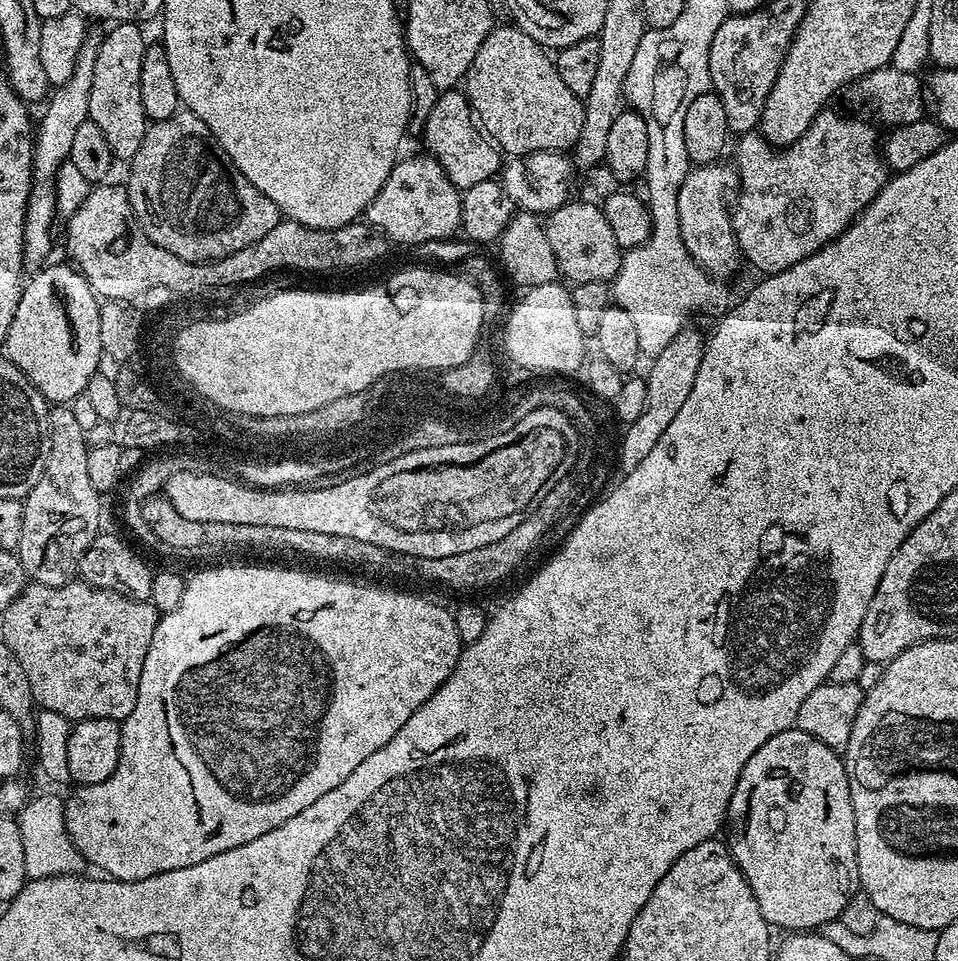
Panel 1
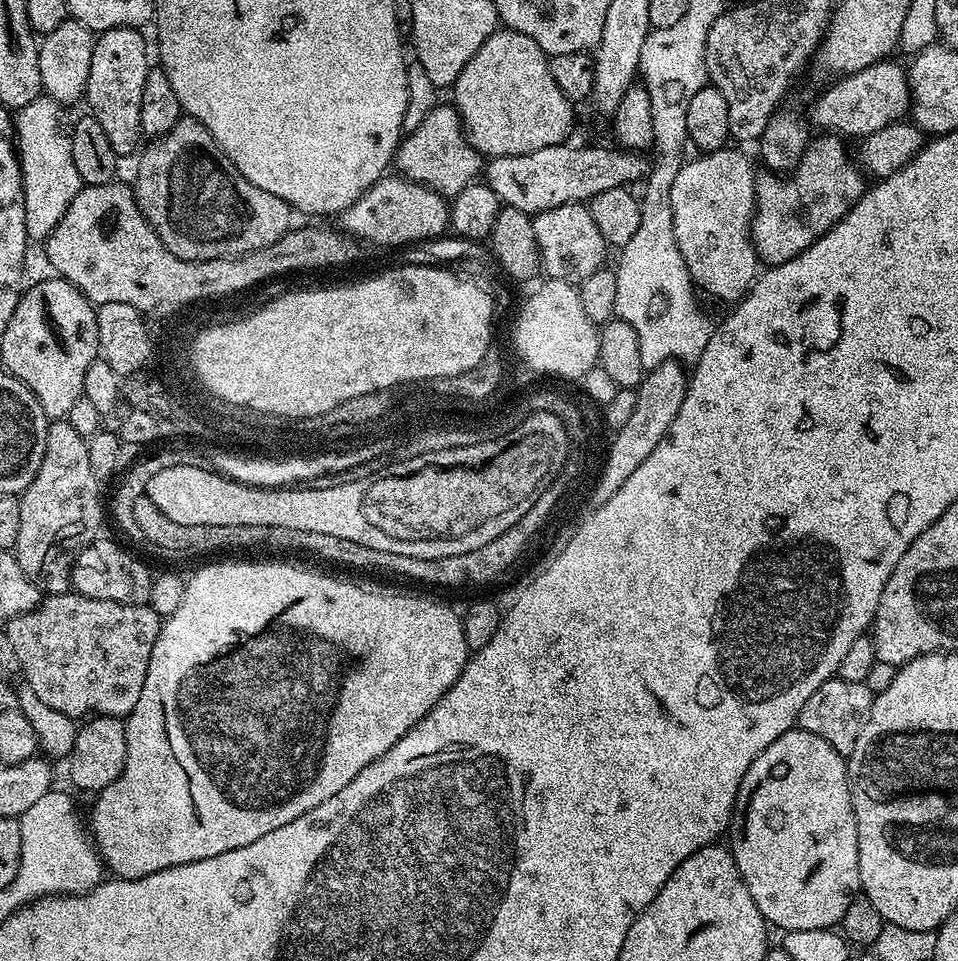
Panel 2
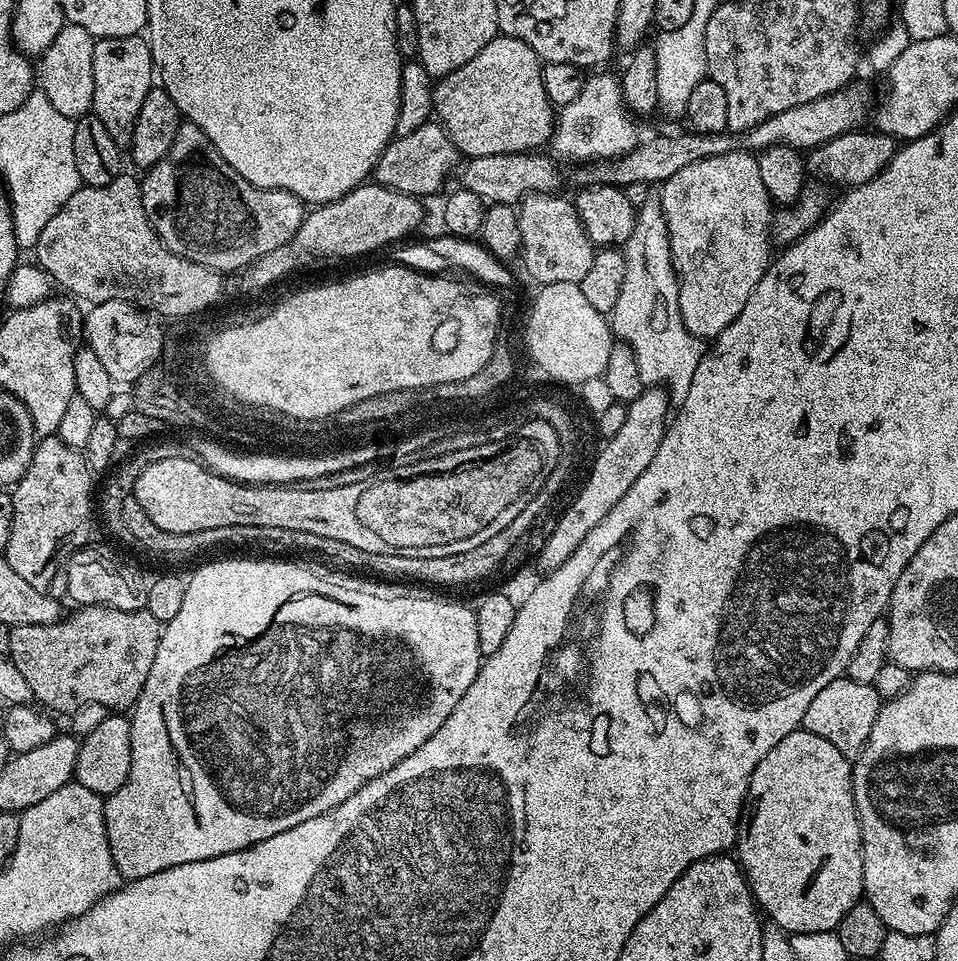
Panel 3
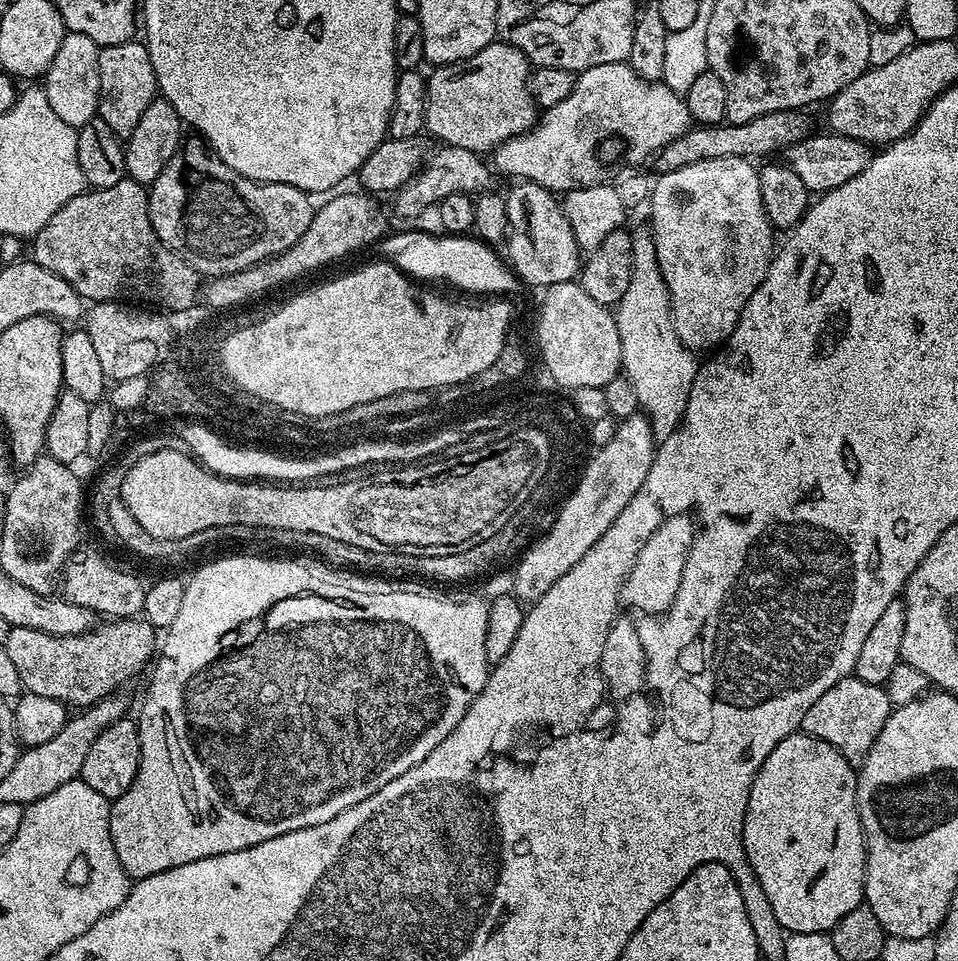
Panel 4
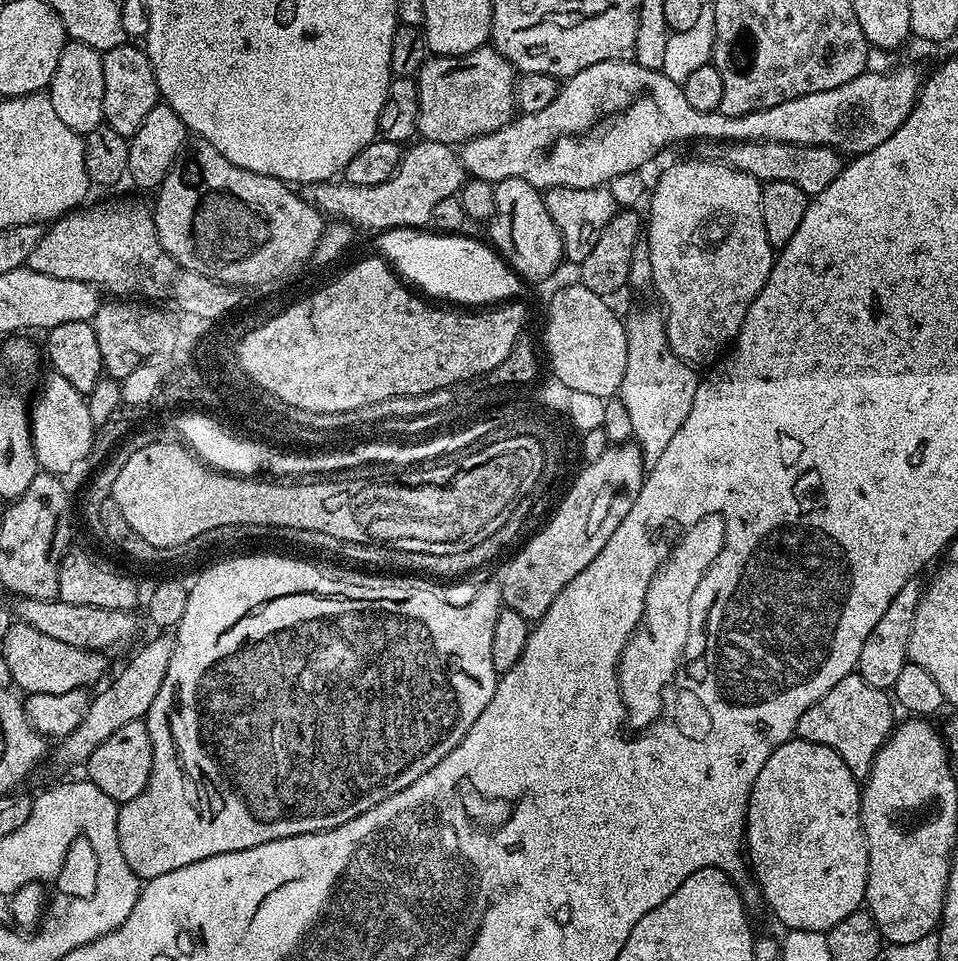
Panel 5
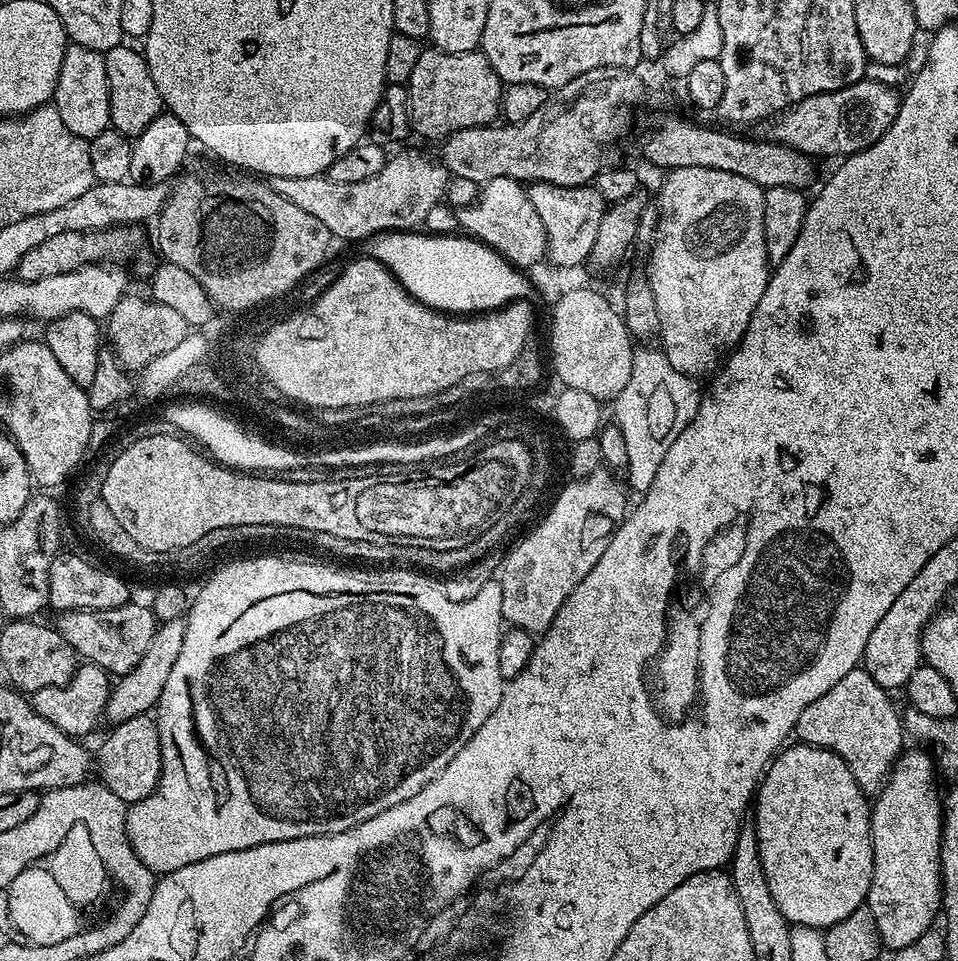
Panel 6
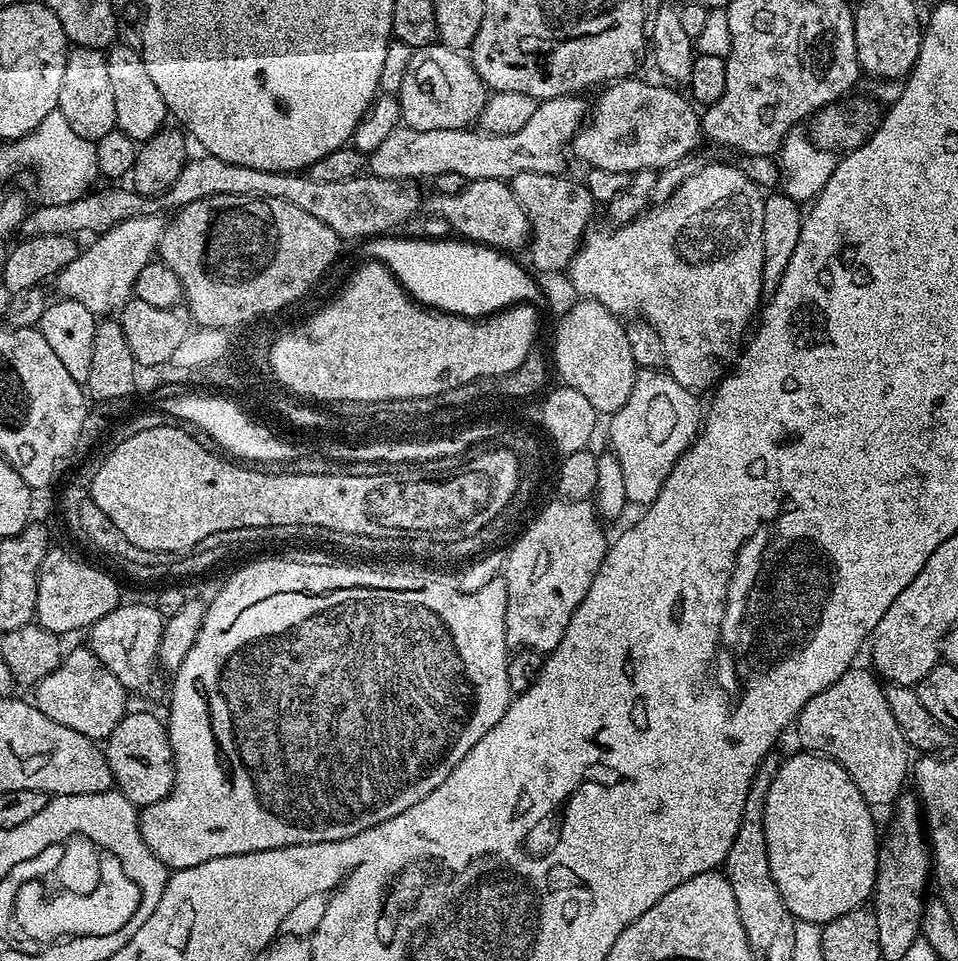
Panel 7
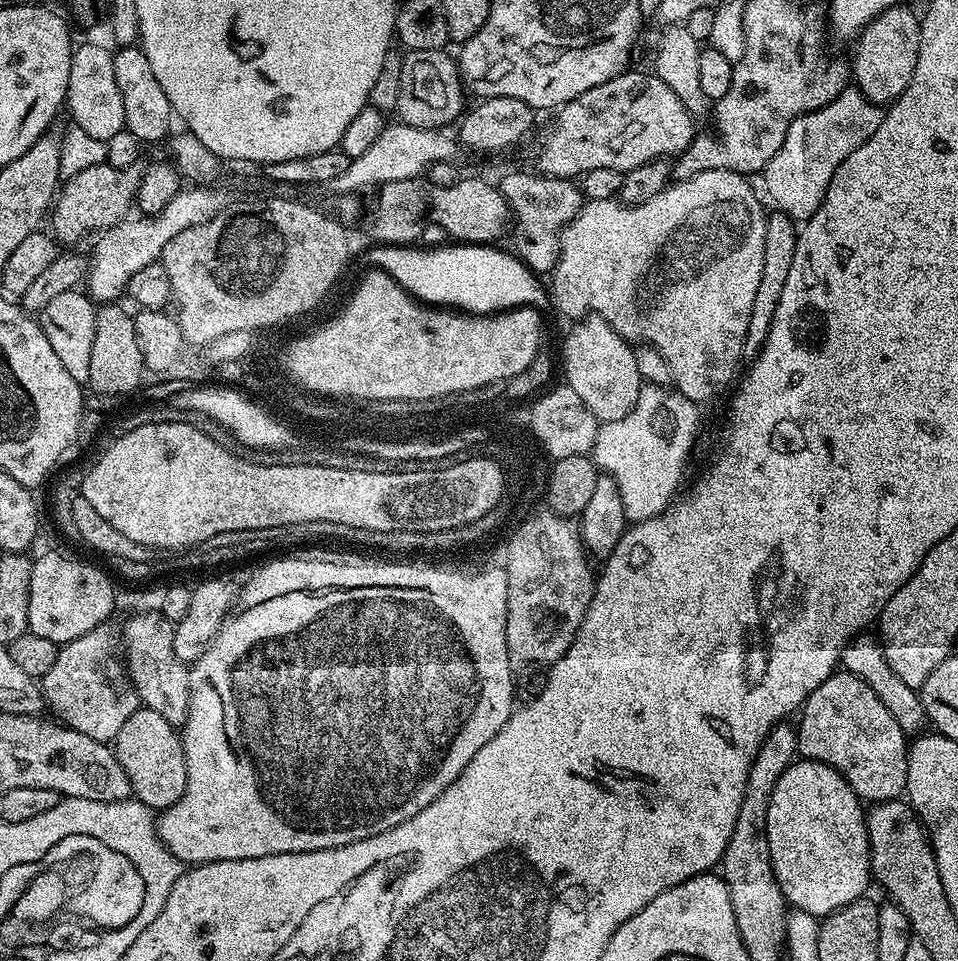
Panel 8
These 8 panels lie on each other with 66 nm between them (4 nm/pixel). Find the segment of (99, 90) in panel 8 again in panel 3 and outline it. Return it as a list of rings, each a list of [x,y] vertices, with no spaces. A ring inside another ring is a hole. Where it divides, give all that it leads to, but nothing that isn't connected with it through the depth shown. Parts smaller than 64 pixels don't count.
[[[65,23],[62,30],[58,30],[54,42],[44,51],[43,56],[38,60],[38,88],[50,98],[50,103],[61,112],[66,114],[66,118],[77,121],[81,116],[89,115],[94,102],[94,46],[97,37],[91,36],[82,26]]]

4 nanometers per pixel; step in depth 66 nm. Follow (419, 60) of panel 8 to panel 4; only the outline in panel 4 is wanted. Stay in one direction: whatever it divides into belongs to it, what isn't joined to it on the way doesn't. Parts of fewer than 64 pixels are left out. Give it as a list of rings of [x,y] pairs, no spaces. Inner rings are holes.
[[[503,42],[486,45],[478,54],[457,64],[436,66],[427,73],[426,118],[424,126],[427,135],[432,135],[441,145],[462,147],[477,154],[491,153],[502,142],[521,136],[534,127],[538,119],[538,109],[528,89],[530,65],[524,52]]]

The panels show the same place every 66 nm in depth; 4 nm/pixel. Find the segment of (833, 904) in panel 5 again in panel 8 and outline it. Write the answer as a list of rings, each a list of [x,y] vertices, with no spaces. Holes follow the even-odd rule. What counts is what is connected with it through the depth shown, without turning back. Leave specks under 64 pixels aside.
[[[797,759],[778,778],[774,794],[770,794],[770,806],[766,810],[766,838],[770,842],[772,869],[785,901],[795,911],[805,912],[817,918],[850,906],[861,899],[872,875],[872,853],[868,843],[866,808],[852,787],[830,766],[817,760]]]

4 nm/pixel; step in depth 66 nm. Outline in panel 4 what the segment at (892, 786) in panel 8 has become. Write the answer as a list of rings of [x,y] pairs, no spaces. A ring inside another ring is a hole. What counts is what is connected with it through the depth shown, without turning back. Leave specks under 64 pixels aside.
[[[853,674],[834,682],[834,686],[806,710],[800,728],[807,736],[830,742],[846,762],[859,766],[864,763],[866,754],[870,754],[870,746],[874,746],[878,734],[882,734],[882,726],[886,726],[886,718],[893,707],[883,686],[862,682]]]

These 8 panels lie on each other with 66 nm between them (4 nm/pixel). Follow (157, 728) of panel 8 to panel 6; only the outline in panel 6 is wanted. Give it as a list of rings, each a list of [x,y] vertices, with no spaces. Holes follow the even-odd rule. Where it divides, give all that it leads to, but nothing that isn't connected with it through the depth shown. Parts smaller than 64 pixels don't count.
[[[145,714],[130,718],[130,722],[117,724],[111,731],[112,733],[101,742],[100,753],[95,753],[94,756],[94,764],[98,772],[100,768],[98,780],[110,790],[114,790],[114,794],[118,794],[118,798],[122,798],[124,804],[131,806],[137,804],[142,798],[146,798],[158,786],[160,771],[162,770],[162,746],[158,738],[156,722],[151,715]]]

